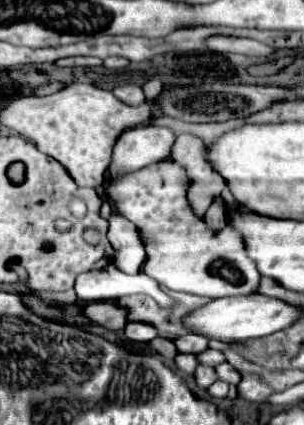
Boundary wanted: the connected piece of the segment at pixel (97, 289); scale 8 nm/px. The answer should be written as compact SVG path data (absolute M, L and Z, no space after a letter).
M112 263L104 269L92 269L78 277L78 285L74 285L76 295L84 303L92 301L116 301L122 295L146 293L149 288L149 280L145 273L138 275L126 275Z

